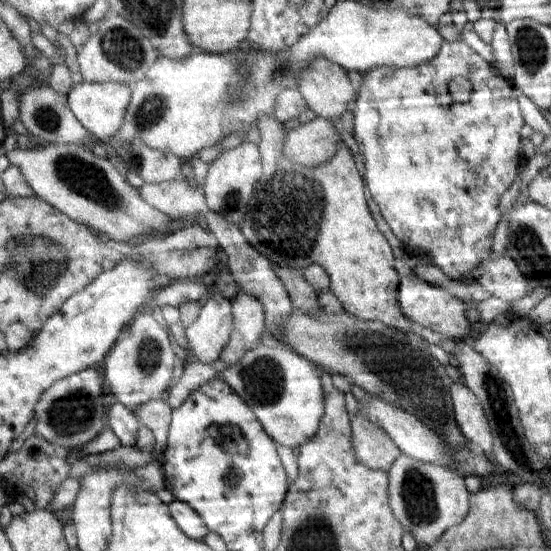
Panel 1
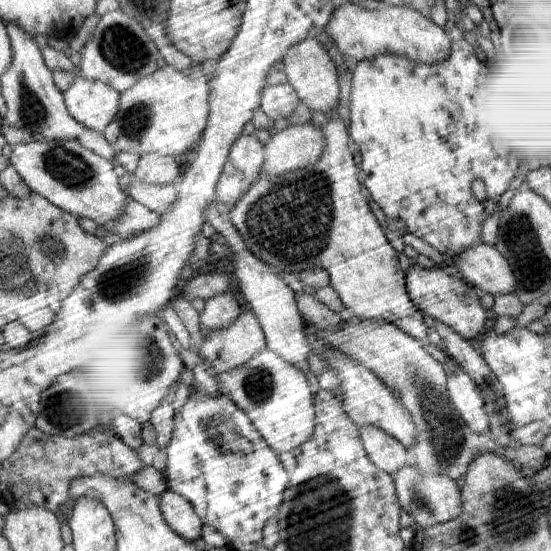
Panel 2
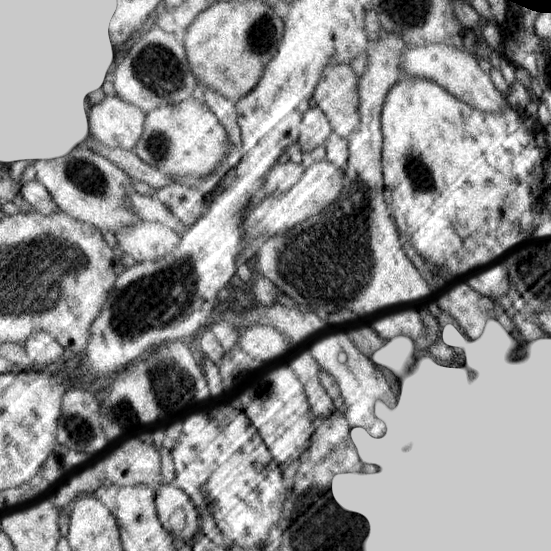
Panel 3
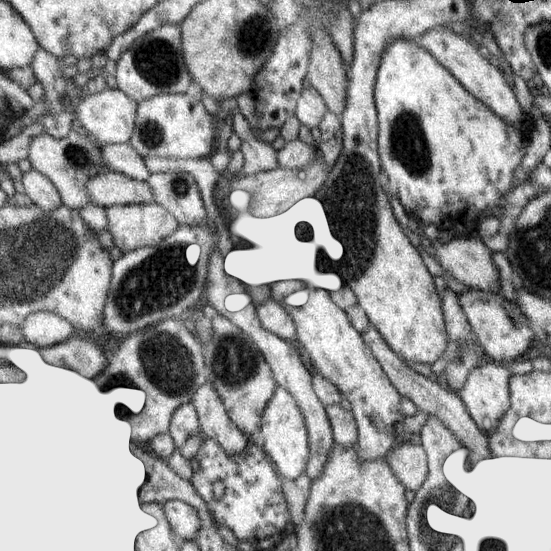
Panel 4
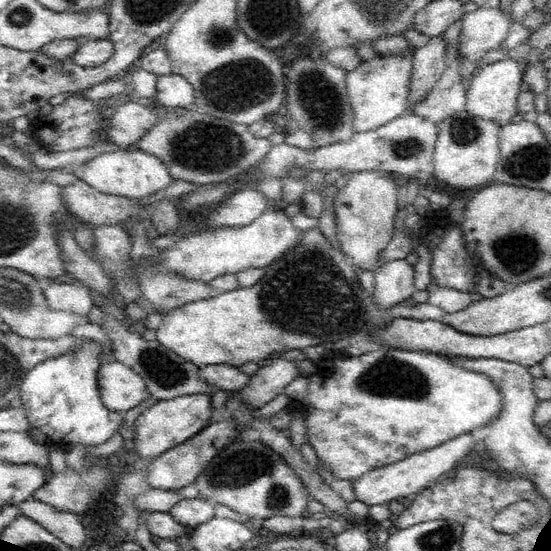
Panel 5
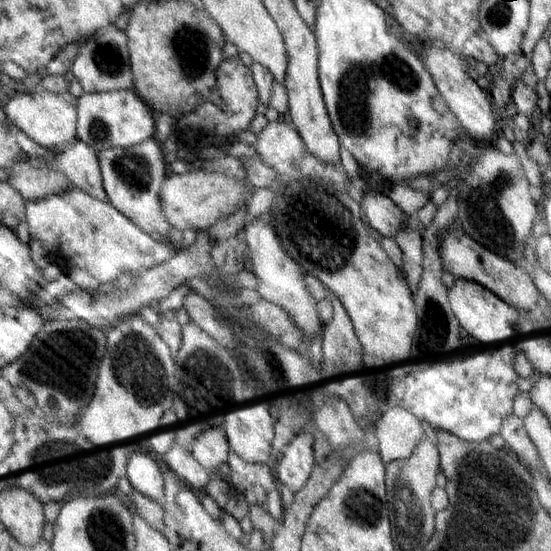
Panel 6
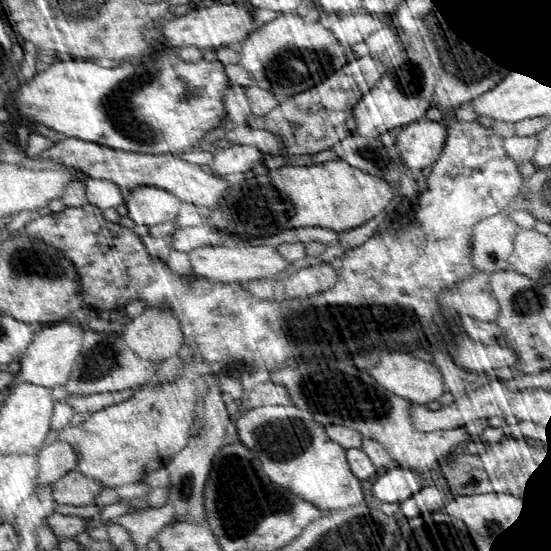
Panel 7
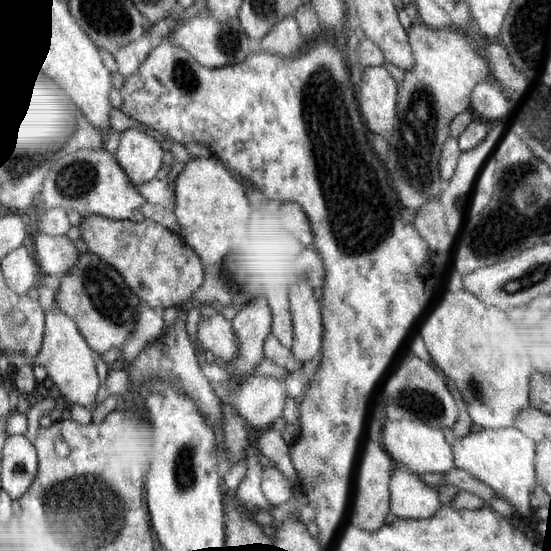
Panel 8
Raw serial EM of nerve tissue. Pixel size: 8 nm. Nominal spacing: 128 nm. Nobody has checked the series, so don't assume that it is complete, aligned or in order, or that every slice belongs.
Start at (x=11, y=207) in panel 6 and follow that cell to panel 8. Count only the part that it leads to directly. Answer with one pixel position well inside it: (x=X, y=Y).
(x=542, y=395)

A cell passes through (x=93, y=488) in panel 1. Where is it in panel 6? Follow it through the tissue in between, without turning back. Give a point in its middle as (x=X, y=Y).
(x=94, y=544)

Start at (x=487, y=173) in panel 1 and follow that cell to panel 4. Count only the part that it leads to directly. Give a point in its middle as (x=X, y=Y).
(x=447, y=157)

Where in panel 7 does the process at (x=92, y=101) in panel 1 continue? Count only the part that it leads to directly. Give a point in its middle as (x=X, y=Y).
(x=22, y=425)

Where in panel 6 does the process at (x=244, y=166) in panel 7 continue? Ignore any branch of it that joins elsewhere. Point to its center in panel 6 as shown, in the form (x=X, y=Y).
(x=383, y=214)

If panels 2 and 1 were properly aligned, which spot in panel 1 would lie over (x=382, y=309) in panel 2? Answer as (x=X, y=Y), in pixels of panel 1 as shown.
(x=382, y=309)

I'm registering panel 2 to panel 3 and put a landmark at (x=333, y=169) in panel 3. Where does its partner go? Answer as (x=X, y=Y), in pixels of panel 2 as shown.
(x=299, y=136)

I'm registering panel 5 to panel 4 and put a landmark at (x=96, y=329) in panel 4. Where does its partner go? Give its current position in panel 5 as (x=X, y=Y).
(x=291, y=31)

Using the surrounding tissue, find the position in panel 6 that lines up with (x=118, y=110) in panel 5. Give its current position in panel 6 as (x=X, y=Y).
(x=199, y=445)

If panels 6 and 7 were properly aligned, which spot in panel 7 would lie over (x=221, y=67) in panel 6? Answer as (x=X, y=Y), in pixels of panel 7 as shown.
(x=59, y=229)

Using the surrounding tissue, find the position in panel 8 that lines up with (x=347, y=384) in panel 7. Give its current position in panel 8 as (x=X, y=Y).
(x=395, y=161)

